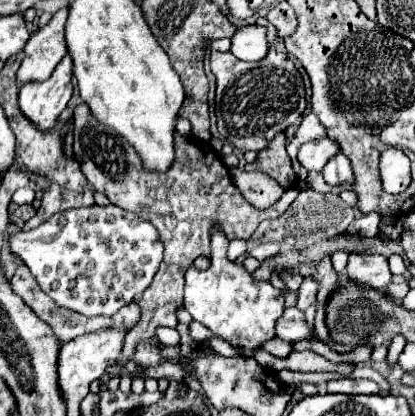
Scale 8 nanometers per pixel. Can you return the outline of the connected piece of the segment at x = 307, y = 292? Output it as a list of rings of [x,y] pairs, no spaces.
[[[306,278],[298,290],[298,302],[296,308],[300,308],[300,312],[304,312],[306,316],[306,324],[310,330],[314,330],[314,312],[316,312],[316,292],[318,292],[318,284],[310,278]]]

